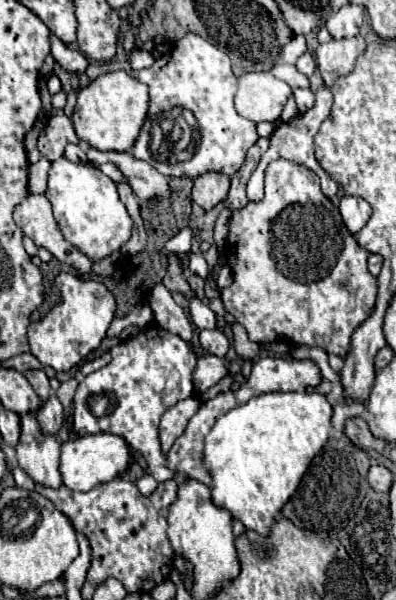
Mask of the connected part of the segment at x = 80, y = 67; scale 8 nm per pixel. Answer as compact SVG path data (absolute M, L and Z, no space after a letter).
M50 33L50 47L52 47L52 55L54 59L70 73L78 73L78 71L86 71L90 61L88 57L78 51L78 49L68 49L54 33Z

